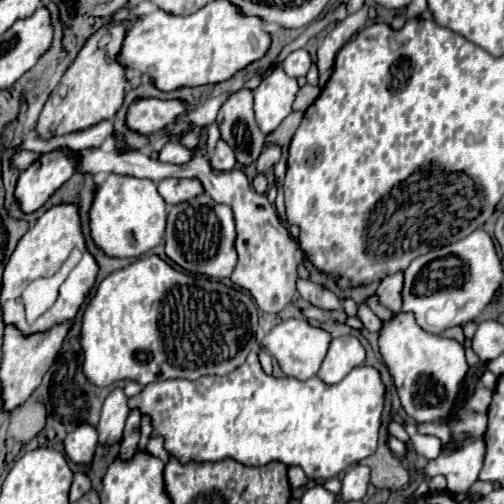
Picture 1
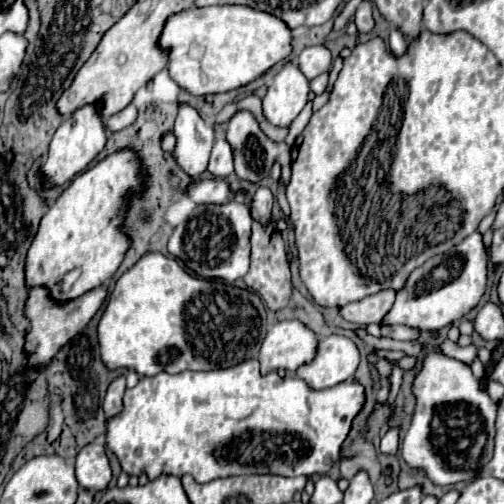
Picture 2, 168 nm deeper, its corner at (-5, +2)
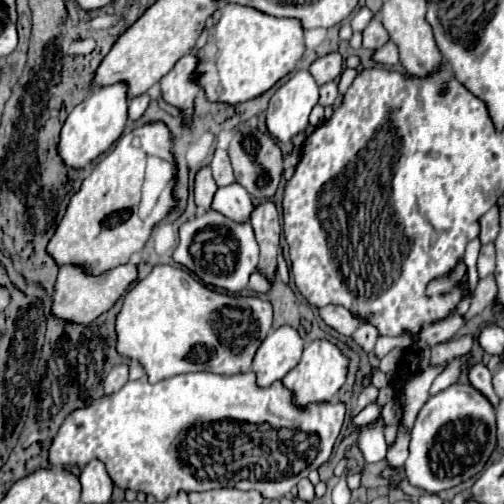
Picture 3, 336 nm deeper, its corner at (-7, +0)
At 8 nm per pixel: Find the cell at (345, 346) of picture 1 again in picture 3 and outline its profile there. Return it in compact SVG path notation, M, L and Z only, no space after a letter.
M313 340L303 350L301 362L291 372L287 372L287 376L283 378L283 384L295 394L297 404L301 406L309 402L327 402L327 400L333 400L339 388L345 384L347 372L349 372L349 358L341 352L339 346L331 344L329 340Z

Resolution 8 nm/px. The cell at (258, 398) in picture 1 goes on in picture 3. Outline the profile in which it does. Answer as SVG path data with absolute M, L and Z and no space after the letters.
M211 372L179 374L151 384L147 376L127 382L119 392L103 396L97 402L69 414L59 428L51 448L51 466L85 466L89 460L99 458L119 488L153 494L155 500L175 496L179 490L201 492L213 488L239 488L257 490L267 500L279 500L311 470L323 466L333 444L343 428L345 404L343 402L313 402L299 406L295 394L283 386L281 380L267 388L259 388L253 372L219 376Z

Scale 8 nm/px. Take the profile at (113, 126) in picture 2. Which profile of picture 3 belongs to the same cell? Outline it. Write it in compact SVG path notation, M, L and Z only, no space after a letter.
M147 94L131 98L129 100L129 120L139 120L139 116L143 116L147 106L149 106L149 96Z

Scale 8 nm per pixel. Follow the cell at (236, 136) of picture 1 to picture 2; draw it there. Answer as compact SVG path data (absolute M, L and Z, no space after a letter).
M237 112L227 122L227 142L235 156L235 174L251 184L269 176L277 158L277 144L259 128L253 114Z

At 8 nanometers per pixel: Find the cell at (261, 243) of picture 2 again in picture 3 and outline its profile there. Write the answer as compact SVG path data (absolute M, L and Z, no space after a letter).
M255 270L255 272L251 274L251 278L249 278L249 288L251 288L253 292L265 294L265 292L269 292L269 288L271 288L271 280L269 280L267 276L263 276L263 272Z

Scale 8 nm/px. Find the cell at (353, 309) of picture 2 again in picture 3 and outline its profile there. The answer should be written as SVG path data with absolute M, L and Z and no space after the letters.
M323 306L319 308L319 314L331 328L335 328L339 334L345 334L345 336L351 336L355 328L359 328L361 324L361 320L343 306Z

